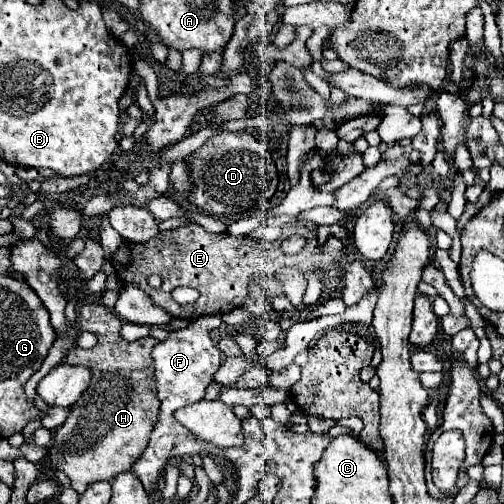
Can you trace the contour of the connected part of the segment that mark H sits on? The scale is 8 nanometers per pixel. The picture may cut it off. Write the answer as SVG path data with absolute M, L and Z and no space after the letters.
M85 304L81 308L79 328L93 332L97 336L97 344L91 350L71 348L69 356L65 356L65 360L69 360L71 364L83 364L83 366L91 368L93 378L91 378L91 384L85 390L85 394L71 408L71 414L65 420L65 424L55 430L55 436L53 436L53 442L49 448L49 456L47 456L47 464L51 464L51 468L55 468L55 470L63 470L71 480L71 488L77 494L83 494L83 490L87 490L87 486L91 482L113 480L123 470L131 470L133 462L147 448L149 434L151 434L151 430L157 422L157 414L159 414L159 398L155 392L155 376L153 376L153 360L151 360L151 350L157 344L155 338L147 336L147 338L141 338L135 342L123 340L119 336L119 330L121 330L119 316L101 304Z

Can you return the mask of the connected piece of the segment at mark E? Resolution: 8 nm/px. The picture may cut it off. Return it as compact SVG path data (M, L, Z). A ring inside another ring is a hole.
M189 224L179 230L165 230L161 236L157 236L145 244L135 244L135 242L123 240L121 246L117 248L117 252L111 256L111 264L117 272L117 278L123 284L137 284L143 292L147 292L153 298L153 302L157 306L163 306L175 318L193 320L193 318L207 316L207 314L225 314L225 312L231 312L233 308L243 306L247 300L247 286L249 286L249 280L253 278L253 274L263 274L269 278L267 288L265 288L268 300L276 295L282 295L282 288L275 278L275 272L279 268L293 266L309 276L315 270L315 266L323 268L323 264L327 264L327 256L329 256L327 252L347 254L339 246L343 246L343 244L337 238L329 238L327 244L323 246L323 250L317 250L317 238L305 226L289 226L279 240L263 242L263 240L257 240L251 236L231 236L227 232L211 234L211 232L203 230L199 224ZM293 234L303 236L305 246L299 254L287 256L287 254L283 254L283 250L279 250L279 246L285 238L289 238ZM151 274L159 274L163 278L161 288L151 288L147 284L147 278ZM177 286L197 288L201 294L199 300L193 304L177 304L171 298L171 290Z

